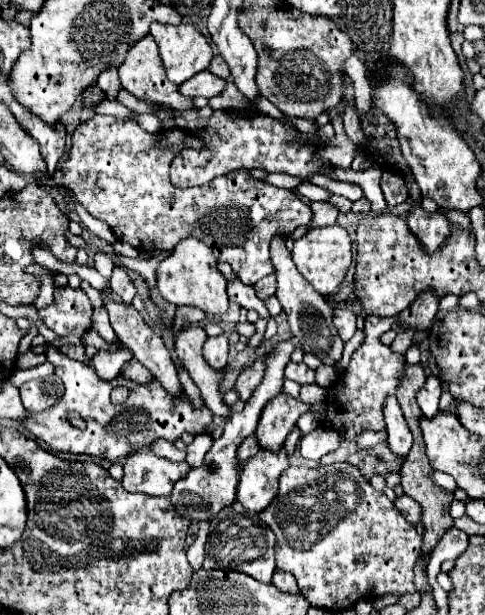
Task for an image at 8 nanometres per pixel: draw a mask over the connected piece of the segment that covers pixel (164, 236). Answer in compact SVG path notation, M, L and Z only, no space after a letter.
M93 116L91 120L79 124L71 136L71 150L63 162L57 164L57 178L63 186L73 190L75 198L85 206L89 214L107 222L113 234L121 240L131 244L141 252L153 250L173 250L183 238L197 238L207 244L213 252L219 248L219 260L229 262L233 272L243 284L255 284L263 276L271 274L273 264L269 258L269 244L275 236L293 234L299 226L311 226L313 212L311 208L301 202L293 190L275 188L263 180L255 180L249 176L247 170L235 170L225 176L211 180L205 186L195 188L175 188L169 182L169 166L171 166L171 146L195 146L201 148L201 142L191 136L173 130L167 138L159 138L159 134L145 132L135 120L119 120L115 116Z

